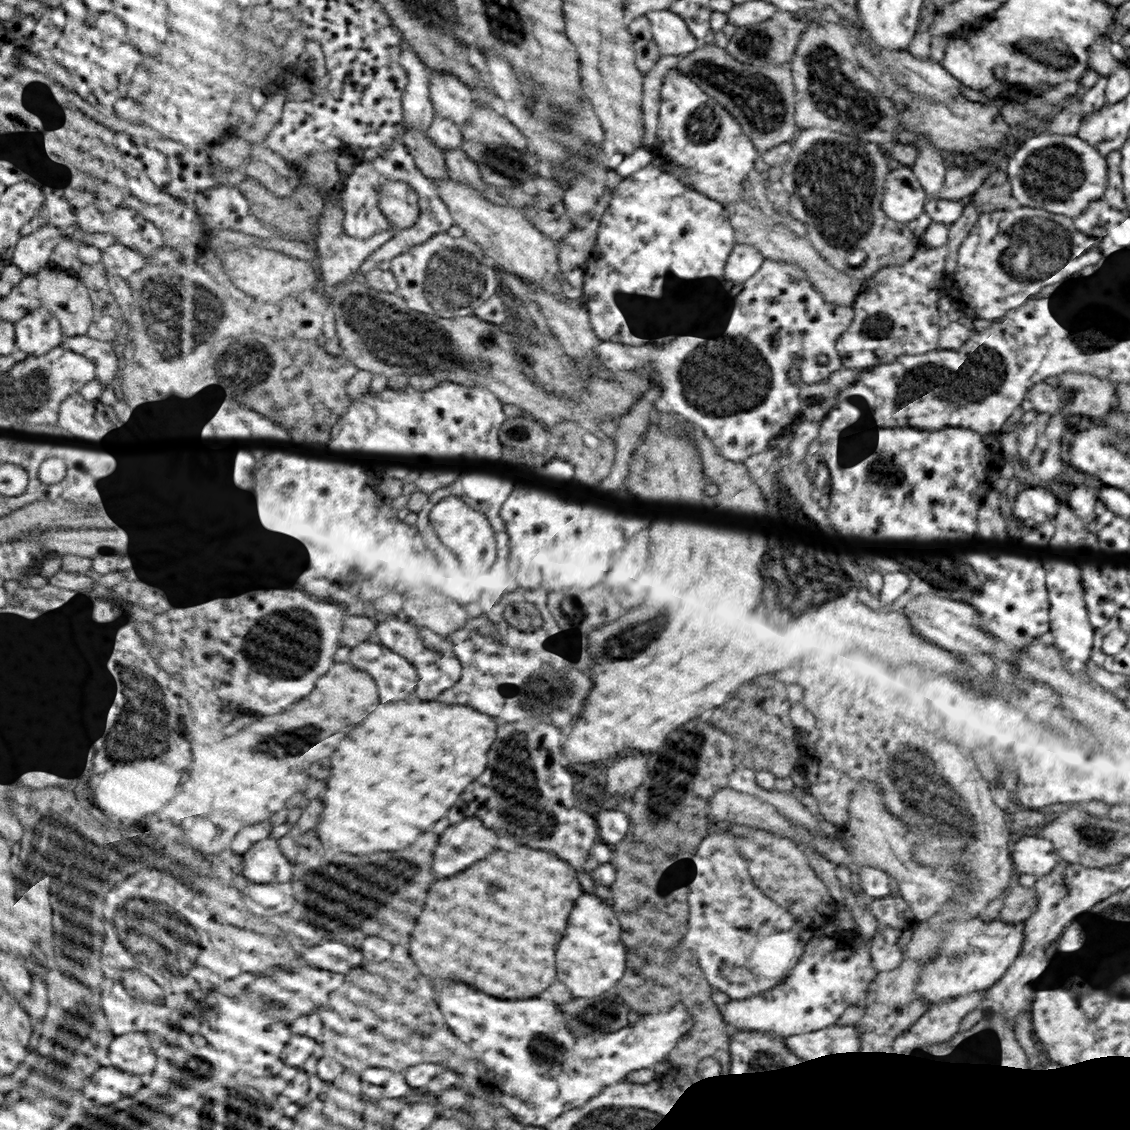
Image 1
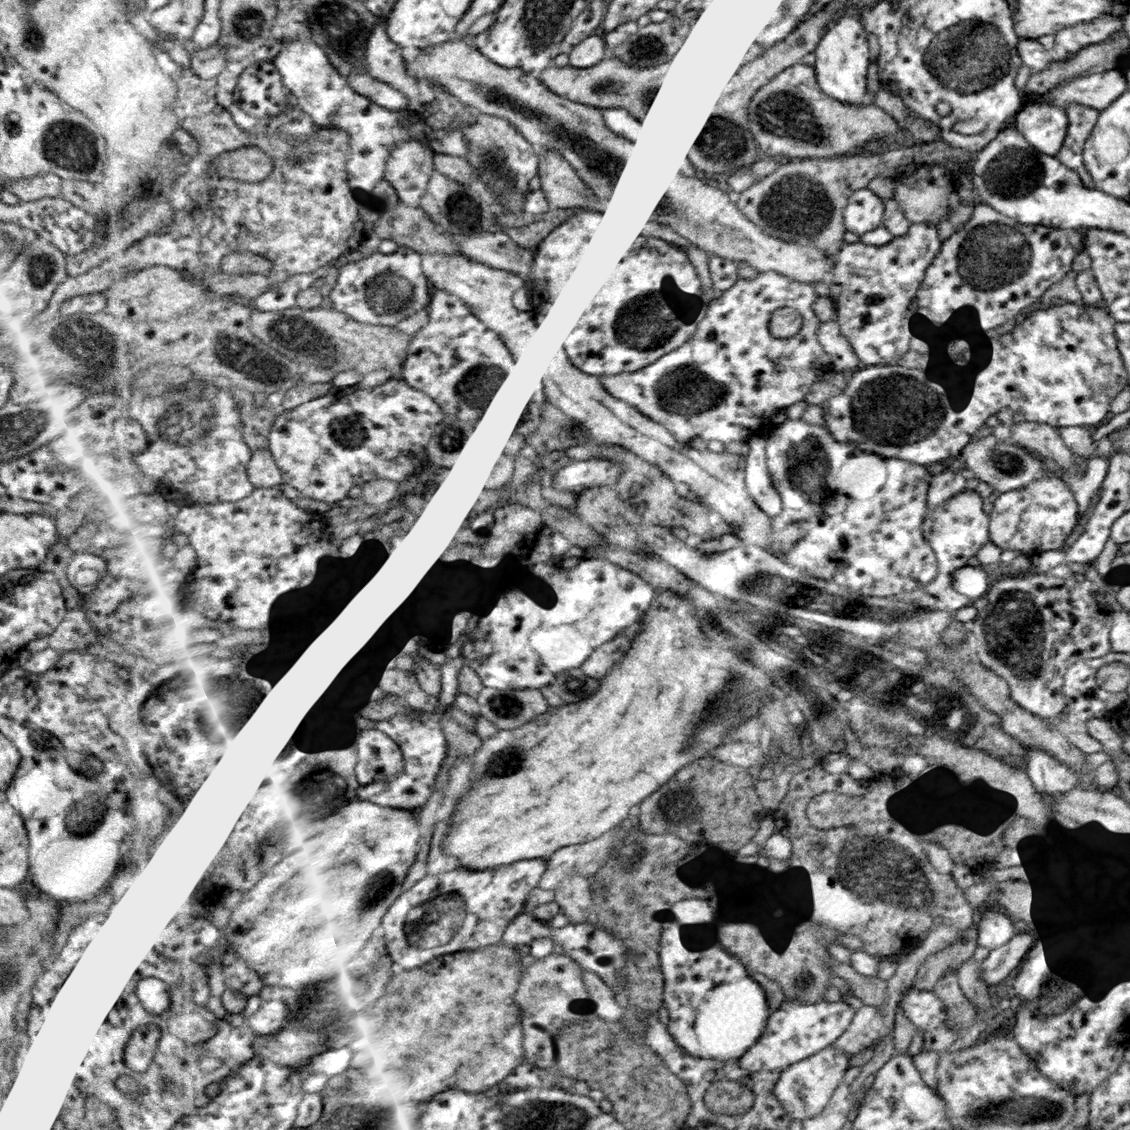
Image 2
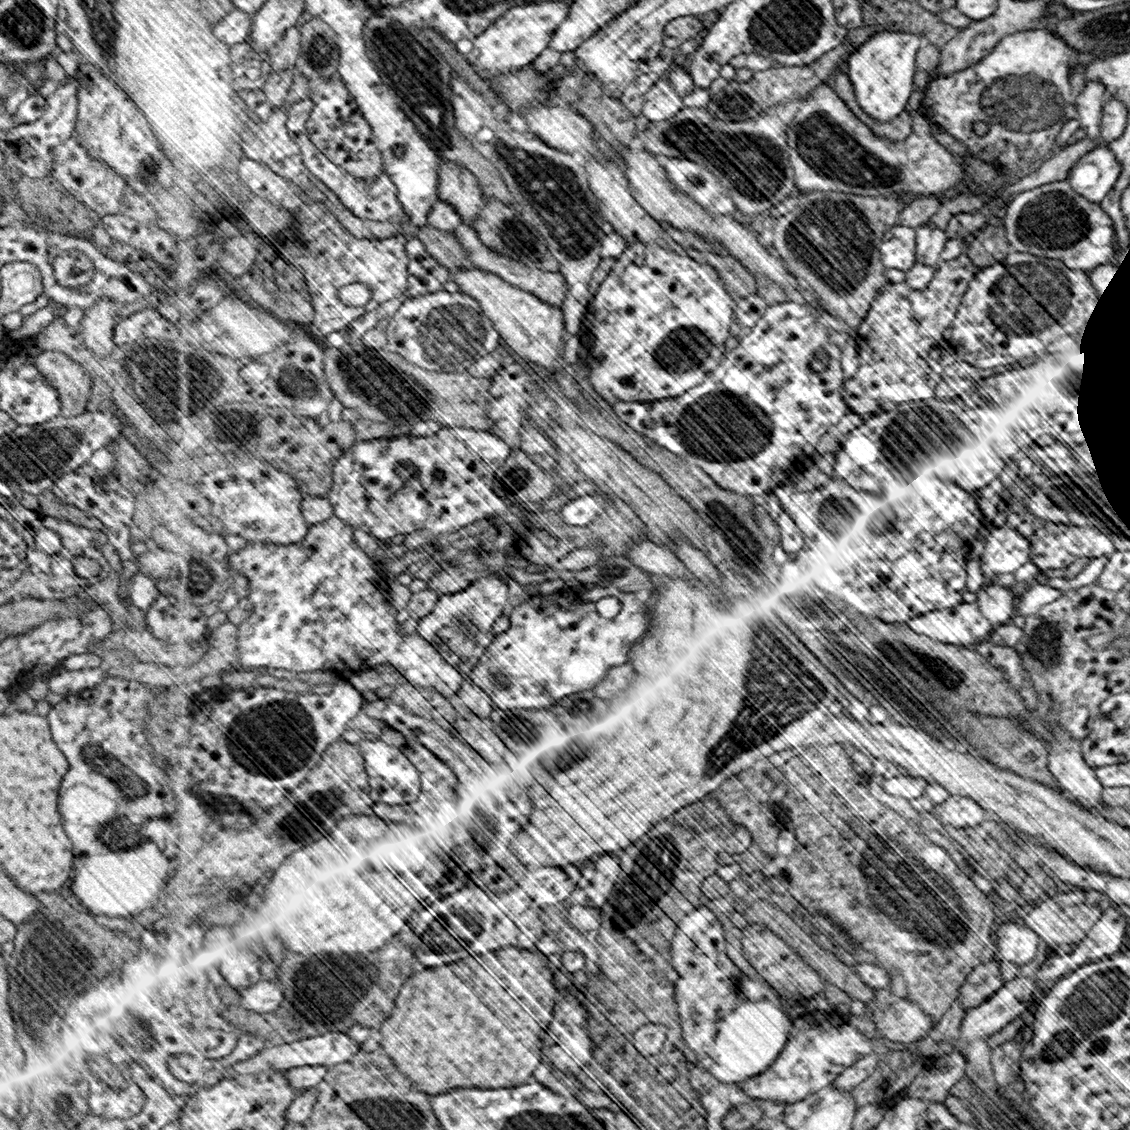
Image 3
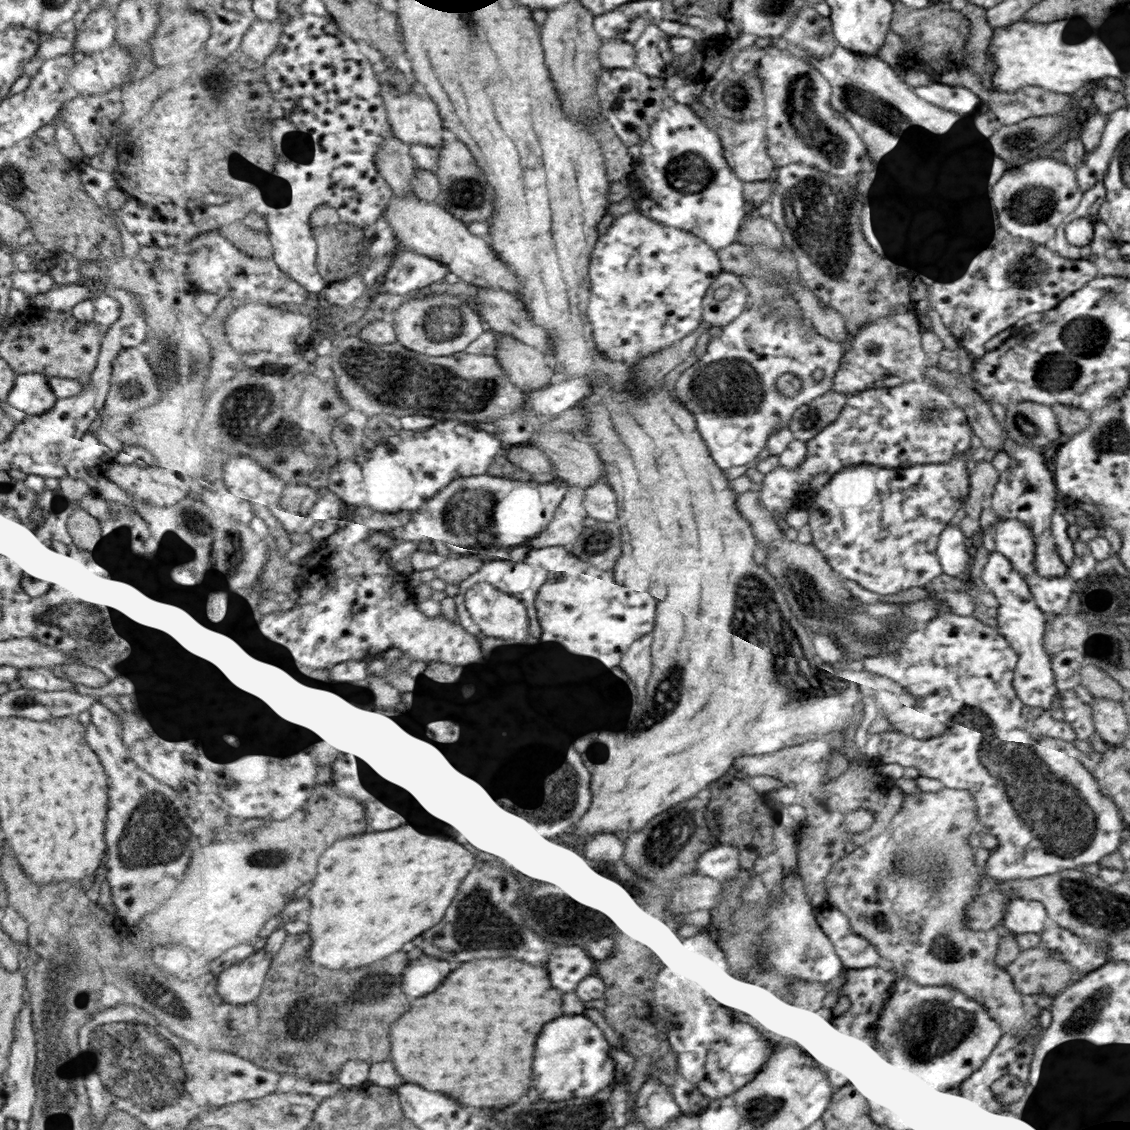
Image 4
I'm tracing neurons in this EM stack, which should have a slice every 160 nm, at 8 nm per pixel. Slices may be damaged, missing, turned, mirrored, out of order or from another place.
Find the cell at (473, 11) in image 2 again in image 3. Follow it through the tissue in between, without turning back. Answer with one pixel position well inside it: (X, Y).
(603, 2)

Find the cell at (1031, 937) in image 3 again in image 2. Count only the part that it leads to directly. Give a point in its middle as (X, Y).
(994, 930)

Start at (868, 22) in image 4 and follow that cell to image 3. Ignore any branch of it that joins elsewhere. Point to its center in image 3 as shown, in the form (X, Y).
(881, 70)

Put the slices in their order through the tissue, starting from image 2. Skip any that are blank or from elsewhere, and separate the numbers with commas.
2, 3, 1, 4

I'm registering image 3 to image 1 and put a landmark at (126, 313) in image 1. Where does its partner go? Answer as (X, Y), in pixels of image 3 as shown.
(122, 390)

